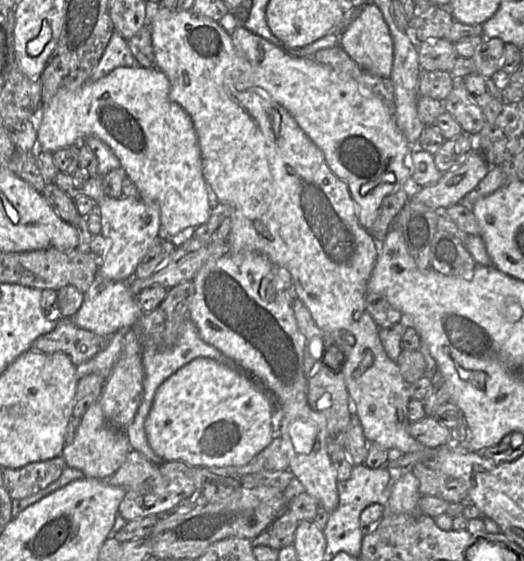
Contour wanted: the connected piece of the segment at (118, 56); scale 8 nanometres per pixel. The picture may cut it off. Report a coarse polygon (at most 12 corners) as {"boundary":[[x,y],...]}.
{"boundary":[[115,29],[91,80],[118,67],[141,67]]}

